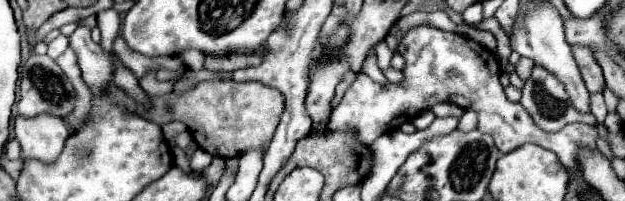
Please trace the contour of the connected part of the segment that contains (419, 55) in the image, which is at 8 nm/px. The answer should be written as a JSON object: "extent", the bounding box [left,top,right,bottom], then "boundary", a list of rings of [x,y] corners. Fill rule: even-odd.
{"extent":[327,27,599,185],"boundary":[[[417,27],[411,29],[401,45],[399,53],[405,57],[405,69],[403,69],[403,83],[393,85],[379,85],[373,83],[365,73],[359,73],[353,85],[345,91],[341,103],[333,109],[331,119],[327,123],[327,131],[333,133],[349,133],[355,131],[361,145],[371,145],[381,133],[387,133],[391,129],[399,129],[405,121],[411,121],[415,115],[419,115],[425,109],[431,109],[431,105],[449,101],[463,109],[473,109],[479,115],[479,129],[487,135],[493,135],[493,141],[497,143],[497,149],[501,153],[509,153],[525,143],[535,143],[543,149],[549,149],[557,155],[565,171],[569,173],[569,179],[577,177],[579,171],[579,185],[587,185],[579,153],[583,149],[599,151],[597,149],[597,129],[593,125],[585,123],[569,123],[569,127],[563,127],[557,133],[541,131],[529,113],[521,107],[521,103],[511,103],[505,99],[503,87],[499,83],[499,63],[497,55],[485,49],[479,43],[473,43],[471,39],[465,39],[457,33],[439,31],[433,27]]]}

